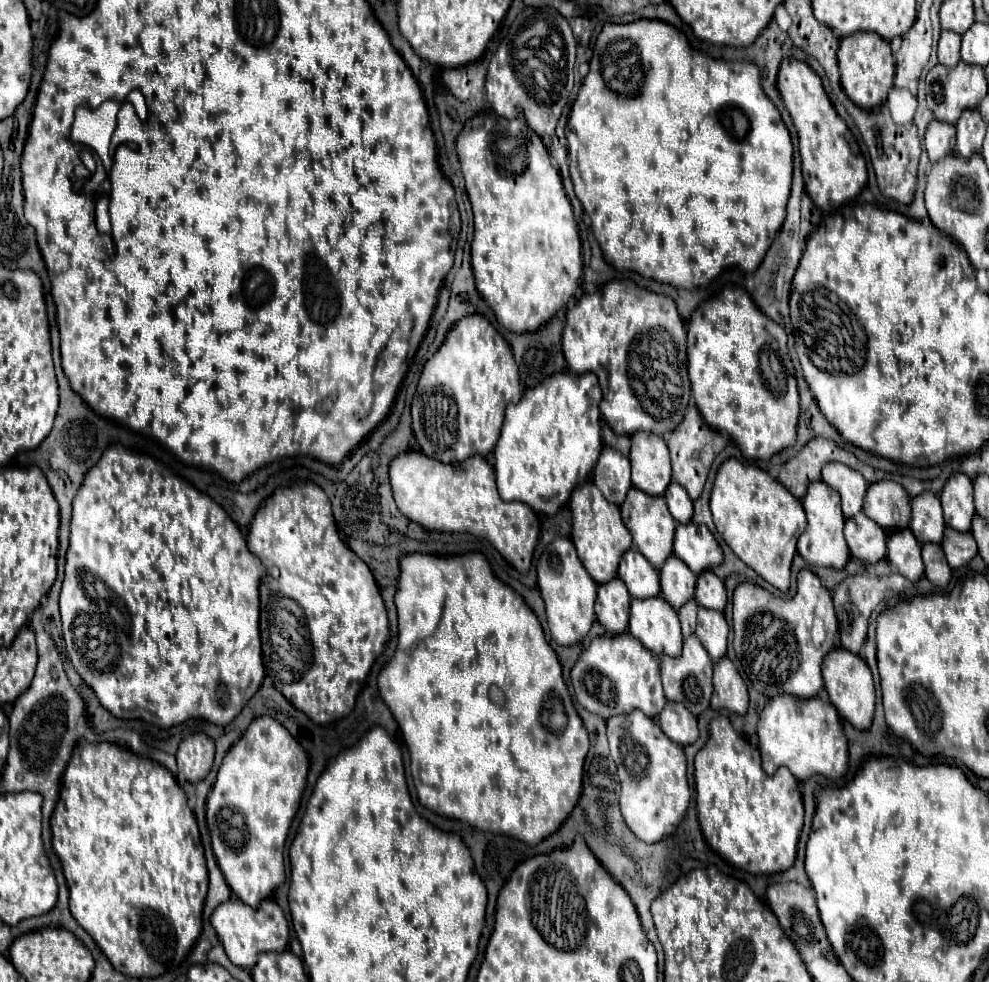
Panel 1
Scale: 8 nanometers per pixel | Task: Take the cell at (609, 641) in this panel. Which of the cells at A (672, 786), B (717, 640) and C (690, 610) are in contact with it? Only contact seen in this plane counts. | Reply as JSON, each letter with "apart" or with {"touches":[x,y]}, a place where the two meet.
{"A":{"touches":[632,710]},"B":"apart","C":"apart"}

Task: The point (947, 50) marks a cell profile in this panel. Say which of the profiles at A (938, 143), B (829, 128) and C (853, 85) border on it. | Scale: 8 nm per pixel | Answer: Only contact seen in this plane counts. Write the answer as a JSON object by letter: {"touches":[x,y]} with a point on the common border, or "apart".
{"A":"apart","B":"apart","C":"apart"}

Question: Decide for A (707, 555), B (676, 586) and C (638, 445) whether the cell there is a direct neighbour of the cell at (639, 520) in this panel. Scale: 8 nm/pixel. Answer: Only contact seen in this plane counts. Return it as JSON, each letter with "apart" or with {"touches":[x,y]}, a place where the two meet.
{"A":{"touches":[673,537]},"B":{"touches":[664,560]},"C":{"touches":[647,492]}}

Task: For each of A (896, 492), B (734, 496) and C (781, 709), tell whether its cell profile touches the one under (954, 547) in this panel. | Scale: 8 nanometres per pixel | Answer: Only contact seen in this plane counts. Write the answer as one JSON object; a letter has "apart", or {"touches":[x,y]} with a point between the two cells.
{"A":"apart","B":"apart","C":"apart"}

